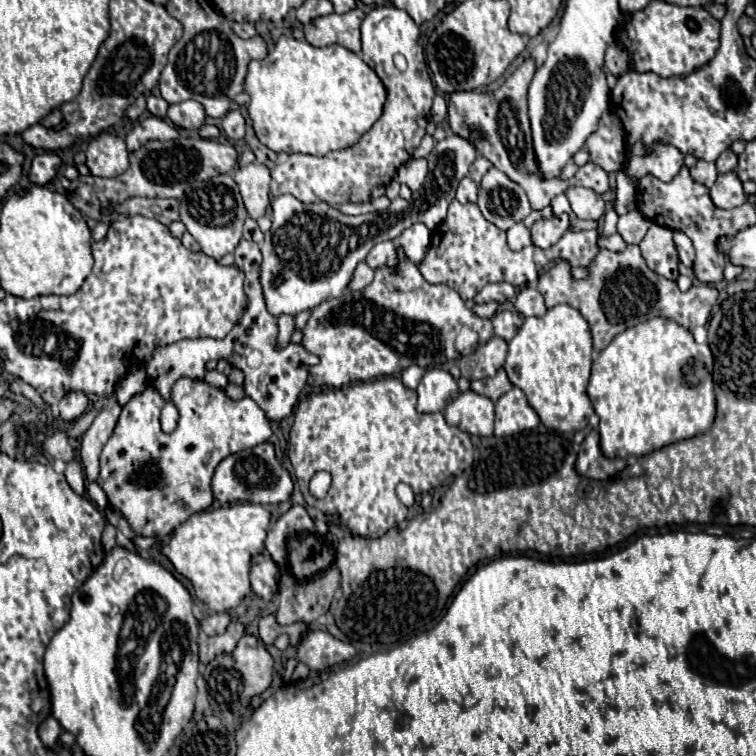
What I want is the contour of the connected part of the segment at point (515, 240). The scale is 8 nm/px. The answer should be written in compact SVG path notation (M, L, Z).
M516 223L516 225L512 225L508 231L506 231L506 235L508 235L508 247L512 249L512 251L520 251L520 249L524 249L524 247L528 247L532 241L530 241L530 231L528 231L528 227L524 225L524 223Z

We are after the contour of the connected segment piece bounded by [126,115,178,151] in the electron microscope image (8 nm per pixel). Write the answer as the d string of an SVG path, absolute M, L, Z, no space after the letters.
M146 117L142 119L126 137L126 145L130 151L140 149L140 145L148 143L148 141L172 141L178 137L178 131L166 123L160 117Z

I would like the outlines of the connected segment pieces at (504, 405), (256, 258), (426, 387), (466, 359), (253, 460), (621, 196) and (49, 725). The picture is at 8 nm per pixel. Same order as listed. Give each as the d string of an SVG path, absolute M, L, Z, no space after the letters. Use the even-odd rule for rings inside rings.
M512 387L506 395L502 395L496 401L496 423L494 423L496 437L536 429L538 423L540 419L536 411L528 405L526 395L518 387Z
M242 239L234 253L236 261L234 265L246 273L244 291L248 295L248 309L244 311L244 317L236 323L236 327L224 337L224 339L182 339L166 347L158 347L146 367L148 383L150 387L158 389L158 393L166 399L170 395L172 385L180 377L192 377L192 379L204 379L206 375L206 363L208 359L226 359L230 365L244 371L244 391L250 399L258 403L258 407L266 413L268 421L282 421L286 419L296 401L298 393L306 385L308 371L300 367L300 363L316 365L318 357L308 355L300 345L288 345L286 349L276 349L276 335L278 335L278 323L276 317L272 317L266 309L262 287L260 287L260 249L254 241Z
M428 369L418 385L418 411L436 413L458 397L458 385L444 369Z
M492 337L488 343L480 345L474 353L464 355L458 363L462 377L474 381L484 377L494 377L496 371L504 365L508 353L508 343L500 337Z
M262 443L252 449L244 449L240 453L228 455L214 471L212 477L214 498L222 504L248 501L258 505L278 505L290 499L294 491L294 483L290 471L278 461L272 443Z
M626 171L616 173L616 197L614 197L614 211L618 215L624 215L632 209L636 209L636 179L628 177Z
M48 717L40 725L40 739L42 739L42 743L46 747L54 747L56 741L58 741L58 737L60 737L60 733L62 733L62 727L60 727L60 723L54 717Z

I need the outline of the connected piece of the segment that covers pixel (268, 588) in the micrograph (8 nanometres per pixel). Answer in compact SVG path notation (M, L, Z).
M258 555L252 561L250 581L254 593L266 603L276 599L278 593L278 565L268 555Z

